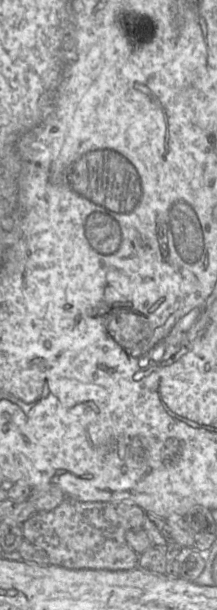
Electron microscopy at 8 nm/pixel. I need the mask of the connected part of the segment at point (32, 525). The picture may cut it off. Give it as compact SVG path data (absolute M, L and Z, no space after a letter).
M65 499L48 512L38 512L22 526L24 539L46 552L49 565L70 570L127 571L138 566L139 555L126 541L126 532L142 528L145 511L130 502L81 502Z

